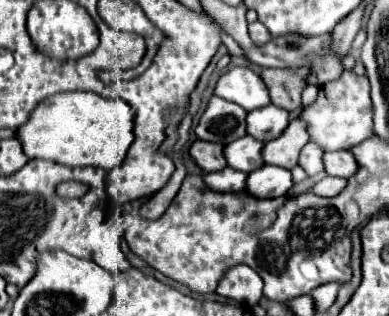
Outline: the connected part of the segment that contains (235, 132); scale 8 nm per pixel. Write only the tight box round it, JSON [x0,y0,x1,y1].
[194,96,246,144]

